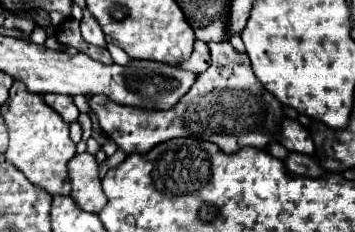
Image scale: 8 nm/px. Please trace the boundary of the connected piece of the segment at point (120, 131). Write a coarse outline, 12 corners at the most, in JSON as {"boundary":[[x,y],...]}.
{"boundary":[[246,53],[210,67],[168,111],[88,103],[126,155],[176,137],[264,149],[284,117]]}

